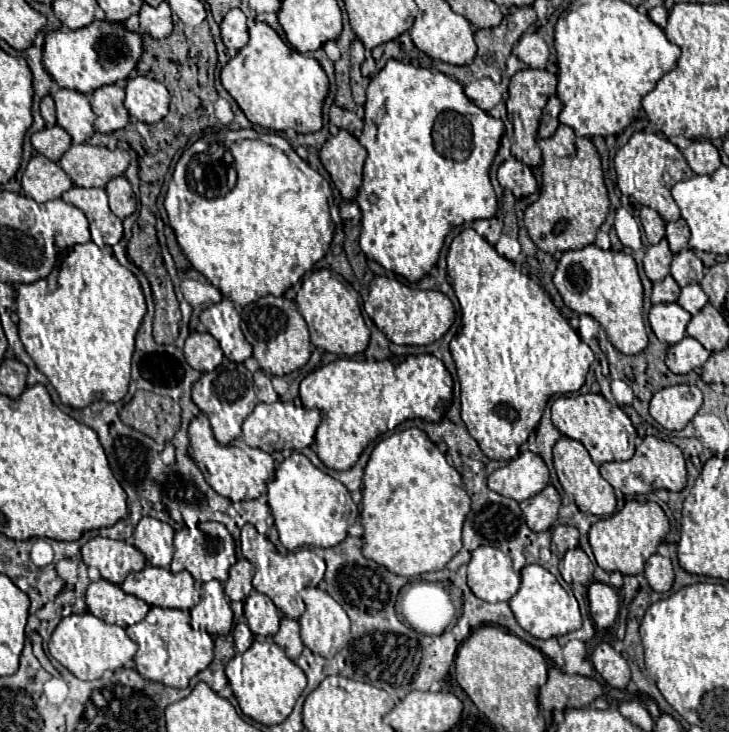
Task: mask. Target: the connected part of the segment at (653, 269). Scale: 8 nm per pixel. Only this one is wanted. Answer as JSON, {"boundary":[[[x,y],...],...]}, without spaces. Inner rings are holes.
{"boundary":[[[663,238],[659,244],[649,246],[643,258],[643,270],[651,282],[659,282],[669,274],[669,264],[673,260],[673,252],[669,250],[667,240]]]}

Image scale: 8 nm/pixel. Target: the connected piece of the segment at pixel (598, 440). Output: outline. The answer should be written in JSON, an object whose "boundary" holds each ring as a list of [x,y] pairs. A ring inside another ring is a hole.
{"boundary":[[[589,392],[581,396],[561,396],[551,406],[551,418],[561,434],[581,442],[587,448],[597,466],[613,460],[629,460],[635,453],[638,436],[629,416],[617,404],[607,402],[601,394]]]}

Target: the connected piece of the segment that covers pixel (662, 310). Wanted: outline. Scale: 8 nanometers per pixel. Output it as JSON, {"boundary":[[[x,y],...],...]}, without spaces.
{"boundary":[[[655,304],[649,312],[649,324],[655,336],[665,344],[677,344],[685,336],[685,326],[691,314],[679,304]]]}

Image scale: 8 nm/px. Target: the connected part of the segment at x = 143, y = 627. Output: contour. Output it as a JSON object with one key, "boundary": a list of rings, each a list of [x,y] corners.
{"boundary":[[[153,606],[149,614],[127,628],[127,636],[139,646],[135,654],[137,672],[153,682],[161,682],[171,688],[187,688],[189,680],[205,670],[213,660],[213,638],[191,624],[191,616],[175,608]]]}

